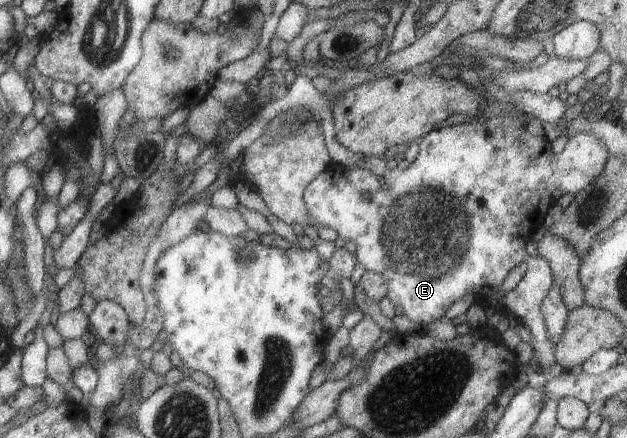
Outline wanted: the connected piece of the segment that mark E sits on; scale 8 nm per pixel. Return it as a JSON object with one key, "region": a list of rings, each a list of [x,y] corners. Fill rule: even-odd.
{"region":[[[506,112],[506,114],[500,114],[500,116],[492,116],[484,121],[477,122],[475,118],[470,118],[469,122],[464,122],[458,125],[452,125],[448,127],[432,129],[427,132],[419,141],[419,151],[413,162],[404,170],[394,168],[386,170],[382,174],[382,180],[374,172],[362,167],[362,166],[344,166],[340,163],[330,162],[326,170],[323,170],[308,183],[308,186],[303,190],[304,206],[306,206],[306,212],[310,216],[310,224],[314,228],[316,226],[328,226],[332,230],[338,233],[338,236],[344,240],[351,240],[355,246],[356,251],[353,253],[356,256],[356,263],[362,266],[363,271],[378,272],[382,278],[384,278],[384,284],[386,284],[386,298],[390,300],[393,306],[400,308],[402,314],[416,322],[416,324],[424,329],[427,324],[440,318],[444,315],[444,312],[450,308],[450,305],[455,300],[462,298],[466,292],[472,292],[475,297],[475,301],[483,301],[484,306],[488,310],[492,311],[493,306],[498,306],[502,310],[502,315],[514,316],[516,321],[519,321],[522,325],[528,327],[528,332],[532,335],[530,338],[529,346],[531,347],[531,357],[538,366],[540,366],[543,372],[547,371],[552,364],[555,363],[553,345],[554,342],[551,337],[548,336],[540,307],[550,290],[550,286],[553,283],[553,276],[548,266],[548,262],[542,257],[530,256],[526,253],[524,245],[529,239],[532,239],[540,232],[540,225],[544,220],[544,216],[547,214],[548,208],[551,207],[555,198],[552,196],[554,190],[566,194],[576,194],[580,192],[582,188],[586,188],[604,168],[606,160],[609,158],[608,150],[604,148],[604,144],[588,134],[588,132],[578,132],[578,134],[570,135],[563,148],[562,152],[555,154],[550,148],[550,142],[544,138],[543,135],[534,136],[530,134],[527,129],[527,124],[522,121],[520,116],[516,116],[515,112]],[[519,262],[524,262],[527,269],[522,276],[521,280],[514,286],[509,292],[504,292],[500,296],[494,296],[495,292],[500,292],[500,284],[502,280],[513,266],[516,266]]]}

